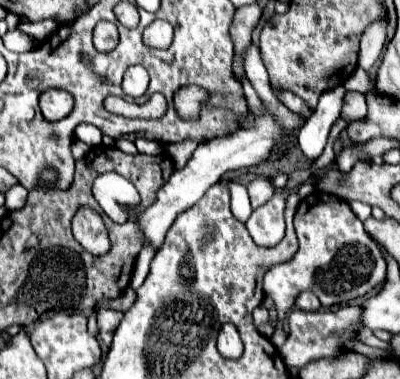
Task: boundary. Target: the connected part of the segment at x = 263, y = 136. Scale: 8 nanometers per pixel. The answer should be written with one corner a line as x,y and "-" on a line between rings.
249,80
243,82
243,90
245,90
245,98
255,114
255,126
251,130
237,130
231,136
225,138
213,138
205,144
201,144
191,160
187,162
187,166
183,170
175,170
173,176
165,182
165,186
161,188
161,192
157,192
157,202
151,204
141,216
139,216
139,224
141,230
145,234
145,242
153,242
157,248
165,238
165,232
169,230
169,226
173,224
173,220
185,210
191,208
205,192
207,188
211,188
215,182
219,182
219,178
227,172
227,170
237,170
237,168
247,168
253,166
265,158
271,156
271,150
279,148
281,144
285,144
291,136
281,130
281,126
263,110
255,90
251,88

